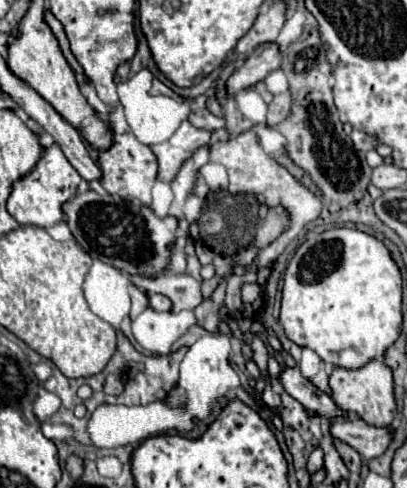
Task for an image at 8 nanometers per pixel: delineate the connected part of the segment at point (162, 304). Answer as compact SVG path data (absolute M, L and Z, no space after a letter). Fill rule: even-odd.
M150 295L150 307L154 311L170 311L172 309L172 301L164 295Z

